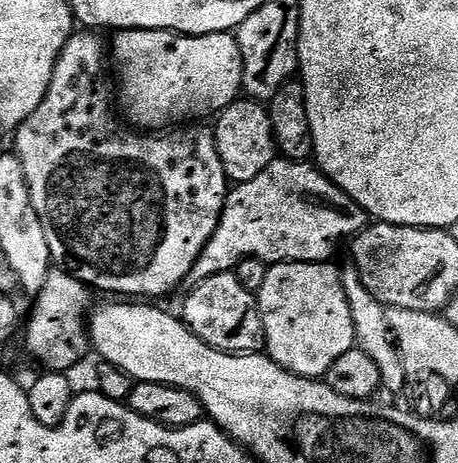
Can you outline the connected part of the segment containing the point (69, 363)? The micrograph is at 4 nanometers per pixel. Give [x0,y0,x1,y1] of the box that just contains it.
[23,269,91,373]

